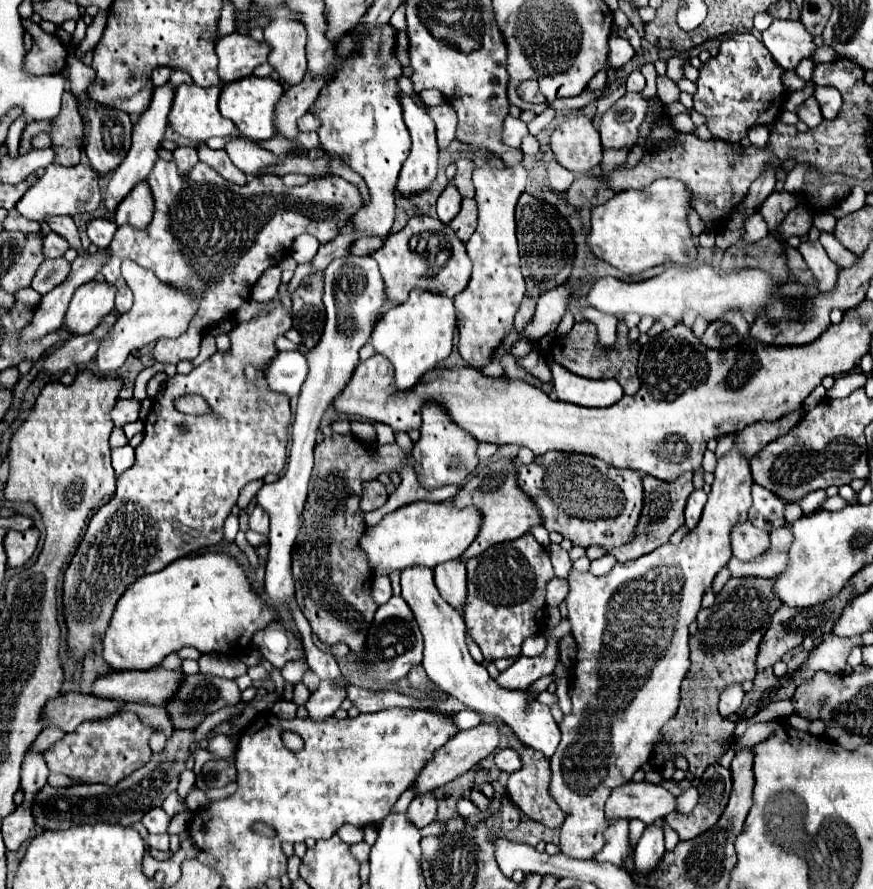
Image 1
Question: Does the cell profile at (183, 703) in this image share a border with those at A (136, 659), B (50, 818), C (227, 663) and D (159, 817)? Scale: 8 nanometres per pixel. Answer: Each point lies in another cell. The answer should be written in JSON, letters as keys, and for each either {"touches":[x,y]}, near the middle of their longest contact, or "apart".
{"A":"apart","B":{"touches":[183,729]},"C":{"touches":[217,676]},"D":"apart"}

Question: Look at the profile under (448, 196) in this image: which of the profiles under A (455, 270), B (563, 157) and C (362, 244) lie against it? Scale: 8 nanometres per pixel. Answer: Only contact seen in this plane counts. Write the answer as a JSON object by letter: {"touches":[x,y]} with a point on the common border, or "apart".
{"A":{"touches":[442,221]},"B":"apart","C":"apart"}

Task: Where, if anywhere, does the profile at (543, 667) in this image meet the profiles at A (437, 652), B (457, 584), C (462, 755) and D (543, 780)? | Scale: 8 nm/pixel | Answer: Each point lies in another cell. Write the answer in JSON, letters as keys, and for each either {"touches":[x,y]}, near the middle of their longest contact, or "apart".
{"A":{"touches":[507,688]},"B":"apart","C":"apart","D":"apart"}

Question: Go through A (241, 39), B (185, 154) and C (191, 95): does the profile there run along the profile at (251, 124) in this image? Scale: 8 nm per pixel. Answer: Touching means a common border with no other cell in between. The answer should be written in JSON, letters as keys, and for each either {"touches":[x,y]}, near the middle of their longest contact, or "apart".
{"A":{"touches":[237,80]},"B":"apart","C":{"touches":[222,113]}}

